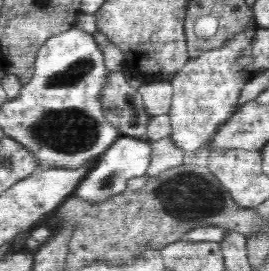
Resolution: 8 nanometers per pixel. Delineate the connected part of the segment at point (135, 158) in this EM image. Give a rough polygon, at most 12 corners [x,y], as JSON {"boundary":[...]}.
{"boundary":[[121,135],[72,195],[107,201],[150,166],[149,140]]}

